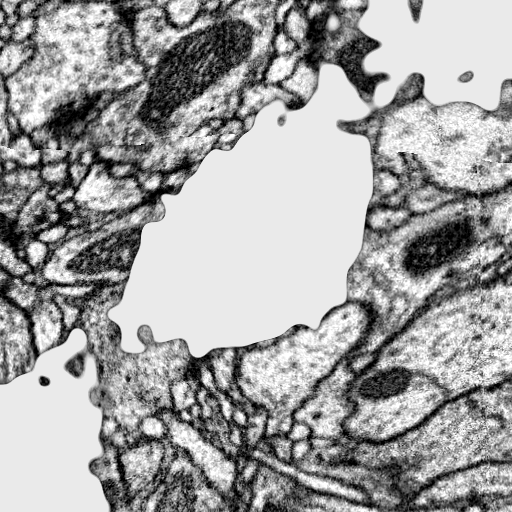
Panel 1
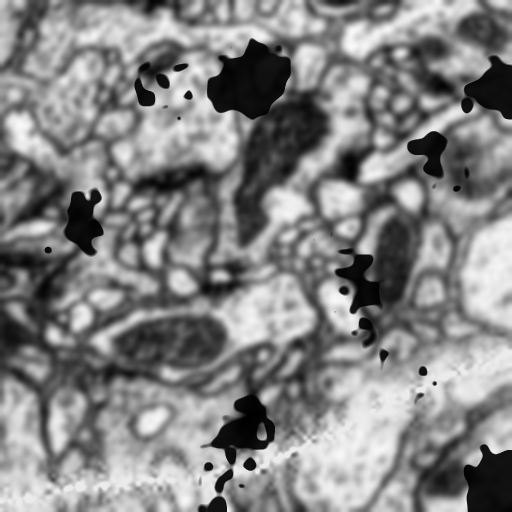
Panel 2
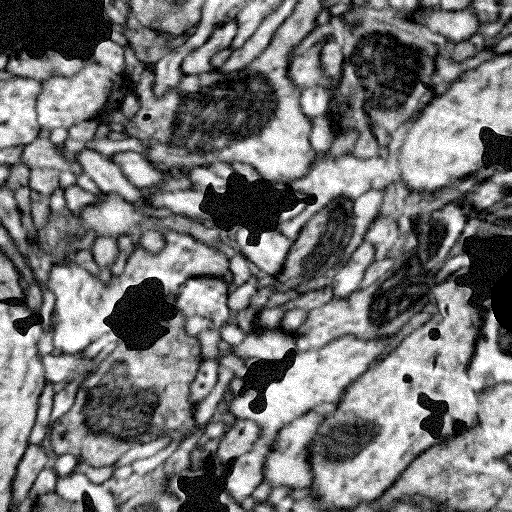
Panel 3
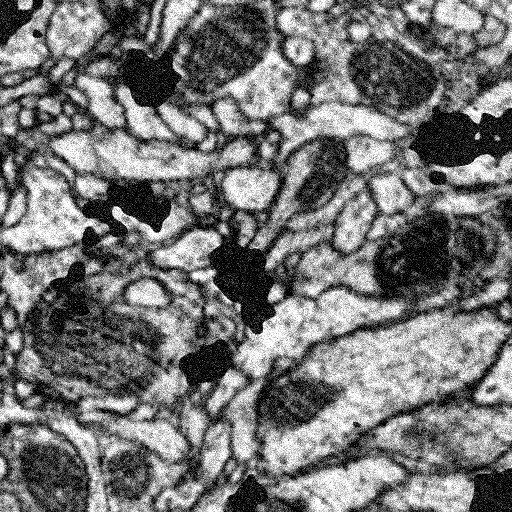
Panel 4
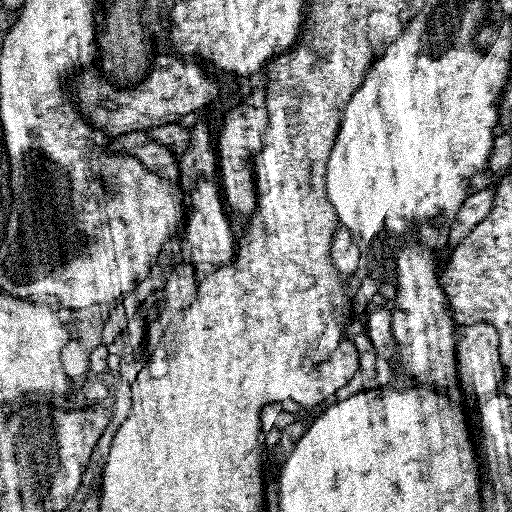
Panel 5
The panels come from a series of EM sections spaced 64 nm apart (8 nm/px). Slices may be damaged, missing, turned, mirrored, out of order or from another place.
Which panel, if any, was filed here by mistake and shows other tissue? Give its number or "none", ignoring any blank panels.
5

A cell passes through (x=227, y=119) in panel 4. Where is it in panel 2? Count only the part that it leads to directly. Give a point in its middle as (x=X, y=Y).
(x=319, y=243)

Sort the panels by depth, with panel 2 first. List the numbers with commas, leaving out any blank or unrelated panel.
2, 1, 3, 4

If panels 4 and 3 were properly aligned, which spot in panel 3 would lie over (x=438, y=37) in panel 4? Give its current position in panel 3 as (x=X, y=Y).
(x=427, y=19)

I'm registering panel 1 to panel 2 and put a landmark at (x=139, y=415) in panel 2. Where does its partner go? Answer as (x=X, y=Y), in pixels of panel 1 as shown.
(x=100, y=324)

